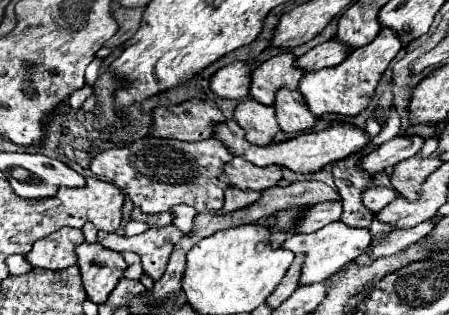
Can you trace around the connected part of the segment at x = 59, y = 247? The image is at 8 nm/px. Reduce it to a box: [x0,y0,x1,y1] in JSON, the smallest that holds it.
[27,229,83,271]

